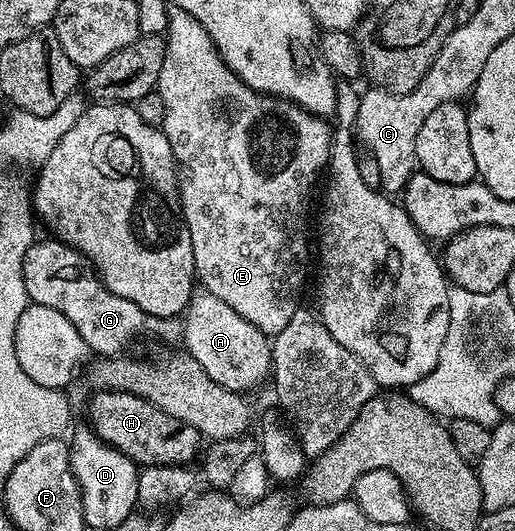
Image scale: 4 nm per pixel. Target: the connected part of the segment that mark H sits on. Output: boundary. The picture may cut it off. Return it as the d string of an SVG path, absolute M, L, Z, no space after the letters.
M100 390L89 396L90 403L86 406L86 414L90 417L89 429L103 442L137 462L139 467L186 466L193 463L194 457L199 457L197 428L185 426L180 420L168 416L168 412L156 408L156 404L135 394L115 390Z

